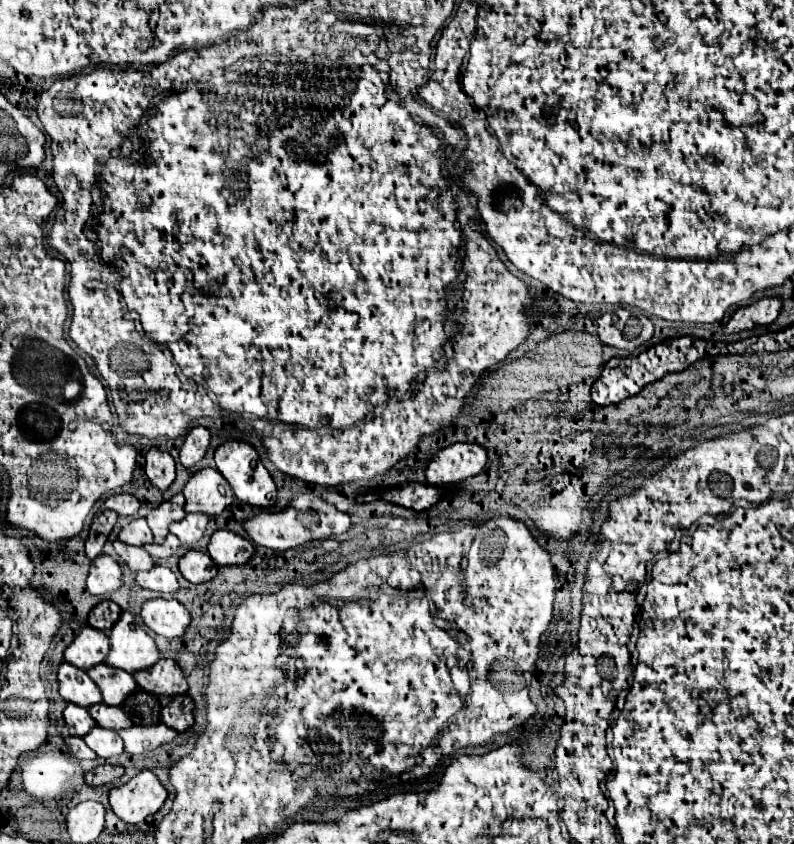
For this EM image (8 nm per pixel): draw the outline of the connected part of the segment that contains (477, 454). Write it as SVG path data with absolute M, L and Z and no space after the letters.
M450 444L436 452L426 466L426 482L432 486L454 484L476 476L486 464L486 450L480 444Z

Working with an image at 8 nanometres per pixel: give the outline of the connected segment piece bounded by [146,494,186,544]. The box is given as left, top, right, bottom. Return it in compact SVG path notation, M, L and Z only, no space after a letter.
M176 494L172 500L160 502L156 508L152 508L150 514L146 516L146 520L148 520L148 526L154 534L154 542L162 544L168 534L168 526L176 520L182 520L184 516L186 516L186 510L184 510L184 496L182 494Z

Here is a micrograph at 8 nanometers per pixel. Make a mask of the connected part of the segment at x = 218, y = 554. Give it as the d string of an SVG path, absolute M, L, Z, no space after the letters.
M220 528L210 536L208 554L218 566L234 566L234 564L246 564L254 554L254 548L252 542L238 536L236 532Z

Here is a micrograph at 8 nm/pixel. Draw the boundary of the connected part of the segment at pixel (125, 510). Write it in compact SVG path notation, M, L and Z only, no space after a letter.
M122 492L122 494L110 494L110 500L112 502L110 502L110 508L108 510L114 510L114 512L124 514L124 516L136 514L138 508L140 508L138 498L132 496L132 494L126 494L126 492Z

